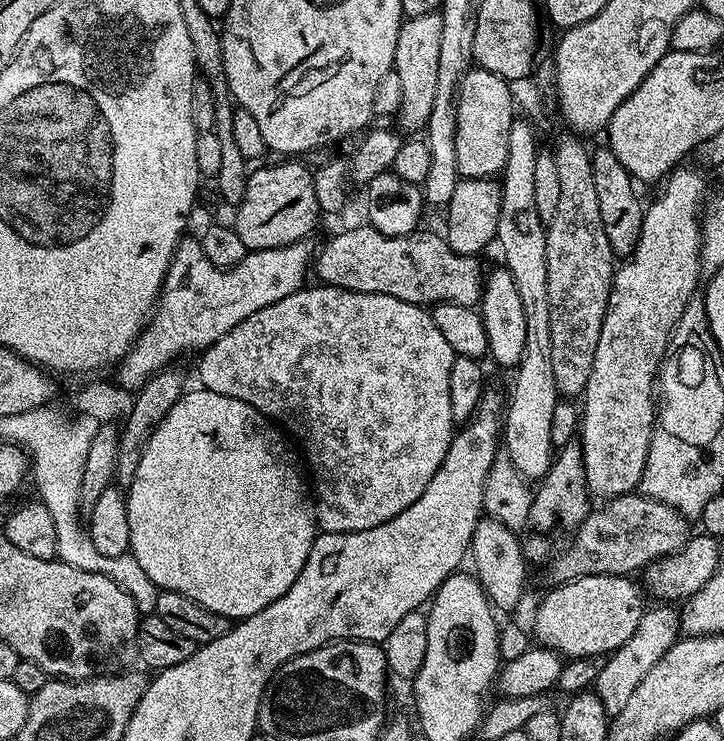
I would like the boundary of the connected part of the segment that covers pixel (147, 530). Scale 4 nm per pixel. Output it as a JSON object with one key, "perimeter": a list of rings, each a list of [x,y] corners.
{"perimeter":[[[207,390],[199,391],[185,391],[180,401],[170,410],[170,414],[166,414],[160,425],[152,429],[152,437],[146,442],[144,453],[138,462],[138,470],[131,484],[127,485],[130,552],[160,590],[186,594],[186,598],[206,606],[206,610],[214,610],[214,614],[222,614],[230,622],[239,622],[258,614],[258,610],[266,610],[270,602],[278,602],[278,598],[282,598],[282,594],[286,594],[286,590],[294,586],[294,578],[302,574],[302,566],[306,566],[306,558],[318,535],[316,506],[305,469],[298,459],[297,449],[273,421],[254,410],[254,406],[238,402],[238,398],[226,398],[226,394],[214,394]]]}

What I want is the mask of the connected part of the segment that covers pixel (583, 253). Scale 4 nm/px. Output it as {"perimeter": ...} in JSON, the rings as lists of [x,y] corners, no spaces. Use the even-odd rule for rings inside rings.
{"perimeter":[[[567,135],[557,142],[552,152],[554,166],[558,170],[558,207],[554,210],[554,218],[546,222],[546,294],[550,298],[550,366],[554,366],[556,390],[561,397],[576,398],[583,393],[586,382],[590,382],[590,370],[594,370],[594,350],[598,350],[598,338],[602,334],[602,322],[608,309],[608,299],[612,289],[614,257],[610,250],[610,242],[606,238],[606,230],[602,230],[602,213],[598,211],[598,193],[594,186],[594,170],[589,149],[584,149],[584,144],[580,141],[583,139],[579,135]]]}

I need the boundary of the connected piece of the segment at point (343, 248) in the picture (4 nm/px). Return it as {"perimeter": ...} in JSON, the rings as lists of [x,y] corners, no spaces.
{"perimeter":[[[364,222],[361,228],[348,228],[324,244],[324,249],[314,256],[314,276],[319,283],[334,288],[345,288],[370,294],[390,294],[390,298],[402,298],[402,302],[431,306],[433,304],[457,304],[476,308],[480,293],[484,291],[485,269],[480,269],[476,256],[463,256],[448,245],[447,239],[436,232],[417,230],[405,236],[387,236]]]}

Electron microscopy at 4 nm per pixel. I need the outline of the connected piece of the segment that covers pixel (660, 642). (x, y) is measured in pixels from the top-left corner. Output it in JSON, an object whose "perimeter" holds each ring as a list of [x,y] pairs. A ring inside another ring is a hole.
{"perimeter":[[[662,602],[649,607],[638,622],[638,627],[630,638],[610,654],[601,674],[596,679],[594,691],[610,716],[616,715],[626,706],[646,673],[670,648],[680,636],[680,611],[671,603]]]}

